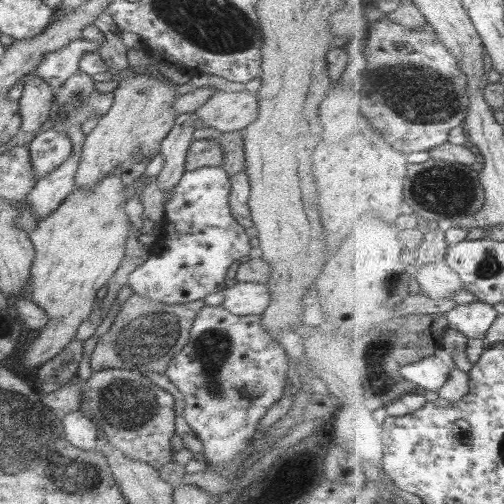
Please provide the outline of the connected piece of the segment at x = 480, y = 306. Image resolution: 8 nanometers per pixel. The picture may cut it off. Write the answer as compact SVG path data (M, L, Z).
M478 299L472 303L457 305L453 310L446 313L449 329L458 330L465 336L477 338L484 343L489 329L499 315L494 305Z

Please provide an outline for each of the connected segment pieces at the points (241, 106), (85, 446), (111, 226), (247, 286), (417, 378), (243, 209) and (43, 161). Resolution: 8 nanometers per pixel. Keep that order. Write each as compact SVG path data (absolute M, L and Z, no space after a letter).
M239 87L217 90L194 112L204 126L220 133L235 132L257 118L258 96Z
M75 410L69 414L64 414L61 418L64 437L71 446L81 450L98 450L98 440L96 436L96 425L85 416L81 410Z
M117 170L113 171L110 175L104 176L103 179L98 180L98 182L95 183L90 189L78 189L77 187L74 187L74 189L65 197L63 202L59 204L57 209L53 210L49 216L45 216L43 220L38 220L35 230L28 232L30 242L34 247L34 259L31 262L31 269L29 270L29 276L31 276L31 279L27 282L26 294L27 298L33 302L33 304L36 304L47 313L48 321L46 322L44 328L39 328L39 333L37 336L29 342L29 346L27 346L27 348L25 348L25 350L23 350L20 354L21 364L23 364L25 368L41 366L46 360L53 358L55 354L59 354L59 352L65 348L65 345L69 344L69 342L74 339L77 326L79 326L81 321L86 320L87 316L89 316L89 312L91 312L91 309L94 307L93 300L96 298L95 292L103 286L106 286L109 278L111 278L113 272L115 272L115 270L119 267L121 260L123 260L125 241L127 241L127 237L129 237L130 224L124 208L127 201L127 198L125 197L124 185L125 184L122 181L120 172Z
M239 282L223 290L221 306L235 316L260 315L269 304L266 284Z
M440 348L435 355L419 363L402 365L398 371L407 380L417 383L421 387L420 391L439 392L447 384L454 368L456 367L451 353Z
M244 170L228 177L230 182L230 191L228 194L229 209L231 217L243 227L243 229L252 226L250 211L247 206L249 199L250 186L248 176Z
M55 127L45 131L36 131L36 135L26 144L30 163L36 180L59 166L72 152L70 137Z

